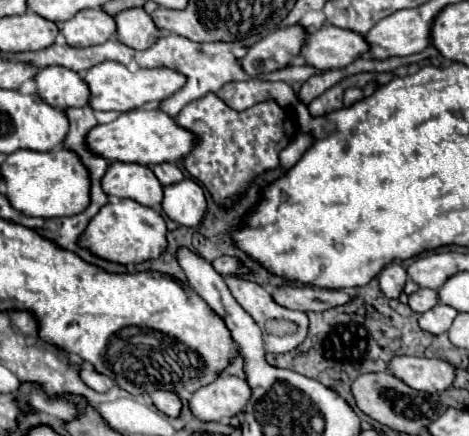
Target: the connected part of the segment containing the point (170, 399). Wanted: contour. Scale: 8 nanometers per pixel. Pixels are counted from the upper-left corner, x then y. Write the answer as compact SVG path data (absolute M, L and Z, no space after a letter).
M151 392L151 400L159 412L167 416L179 416L181 400L175 392Z

